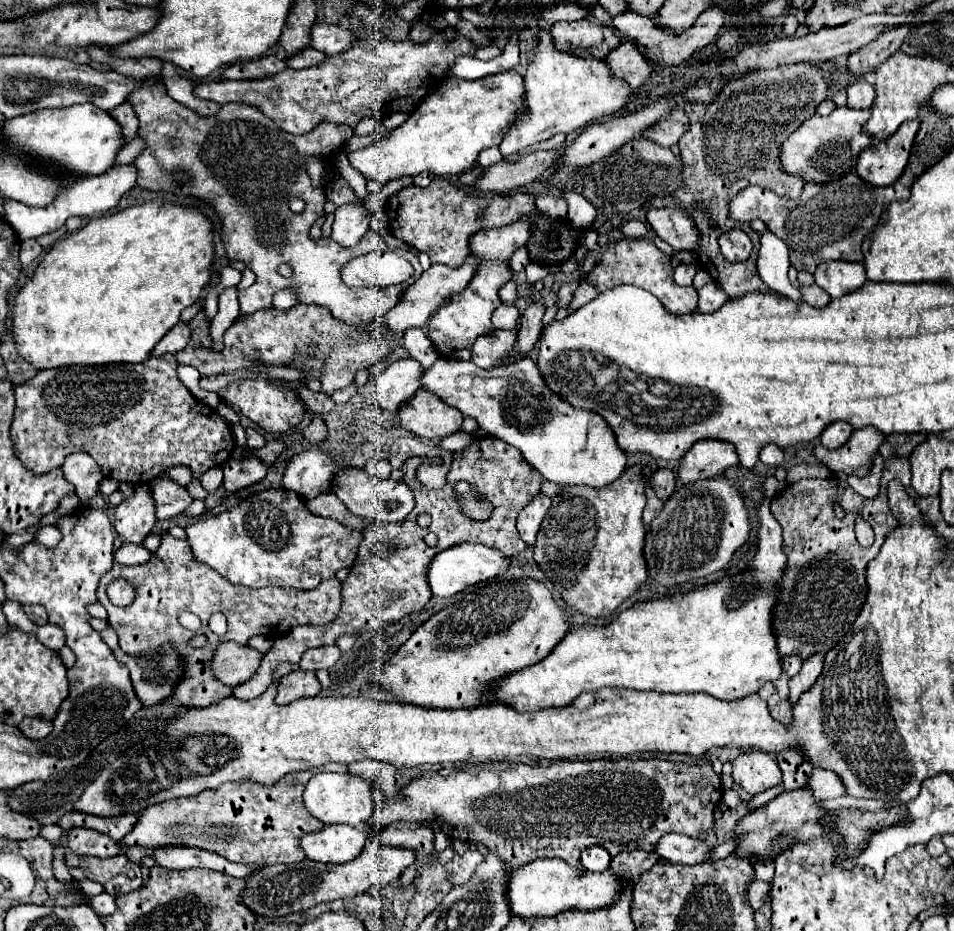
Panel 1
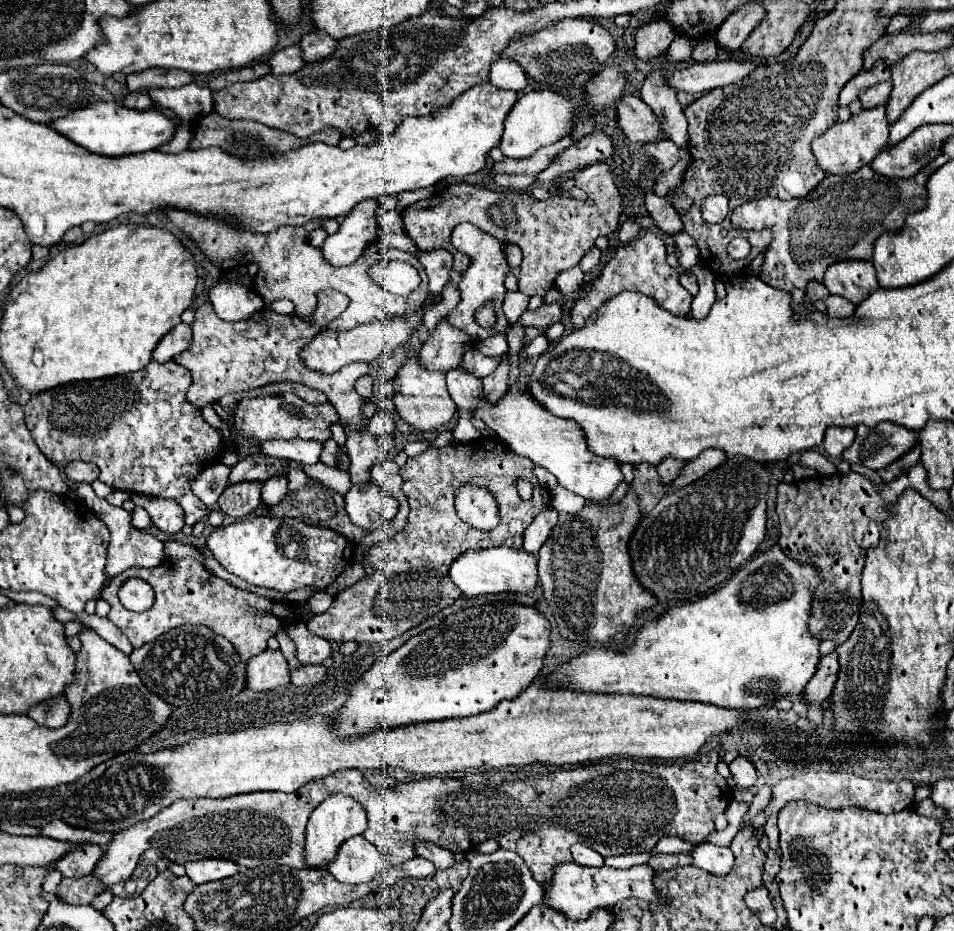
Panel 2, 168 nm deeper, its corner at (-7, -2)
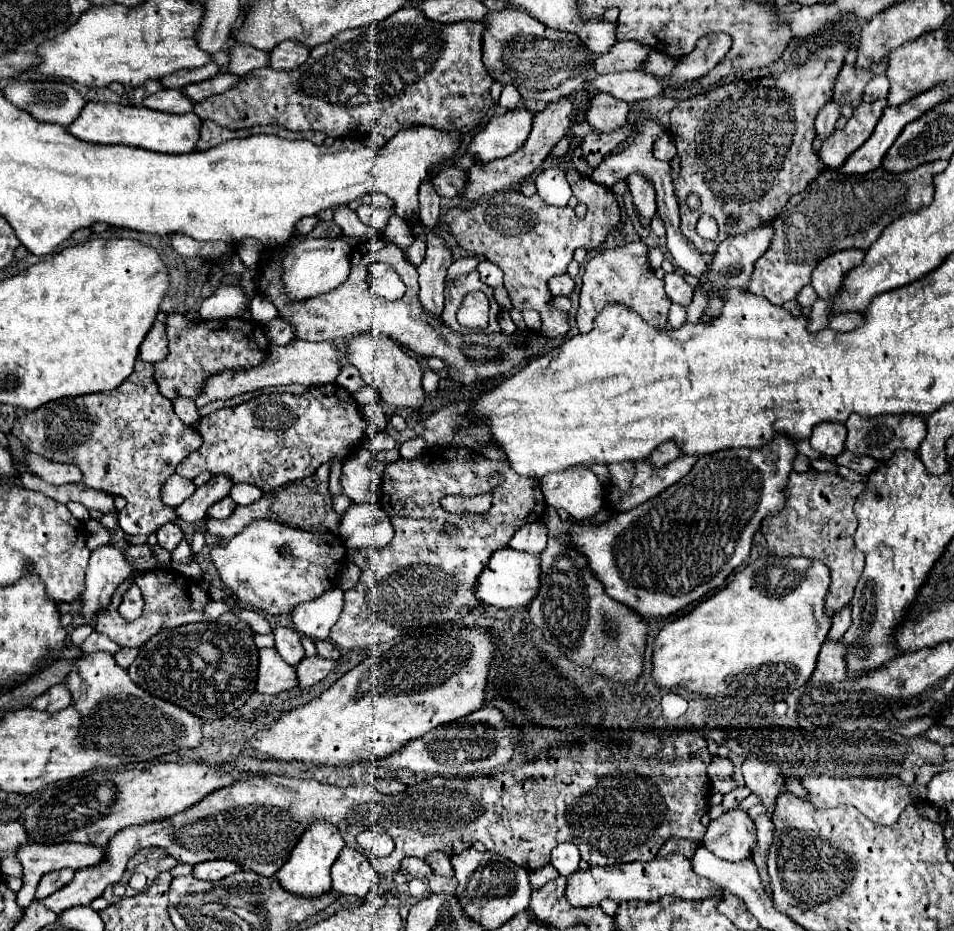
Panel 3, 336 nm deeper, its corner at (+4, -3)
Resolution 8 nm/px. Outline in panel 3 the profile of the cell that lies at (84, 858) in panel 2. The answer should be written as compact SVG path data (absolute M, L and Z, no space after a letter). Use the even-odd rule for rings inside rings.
M63 869L63 871L51 871L51 873L43 875L43 879L37 885L35 899L43 899L43 897L59 891L61 887L65 887L73 879L73 873L75 871L71 871L71 869Z

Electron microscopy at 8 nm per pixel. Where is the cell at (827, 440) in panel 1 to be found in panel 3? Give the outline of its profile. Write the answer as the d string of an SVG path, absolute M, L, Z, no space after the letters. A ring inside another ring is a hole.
M819 423L811 433L811 447L817 449L823 457L833 459L845 449L847 429L843 423Z

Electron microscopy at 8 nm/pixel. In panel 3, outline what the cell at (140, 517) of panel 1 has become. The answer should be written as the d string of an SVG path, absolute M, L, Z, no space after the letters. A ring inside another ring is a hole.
M103 545L99 549L95 549L91 553L91 559L89 559L89 567L87 567L87 573L85 573L85 591L81 595L81 617L85 619L93 619L99 611L107 609L109 603L111 603L111 597L115 593L115 589L127 579L133 575L131 571L133 567L123 559L123 553L119 549L115 549L113 545Z

